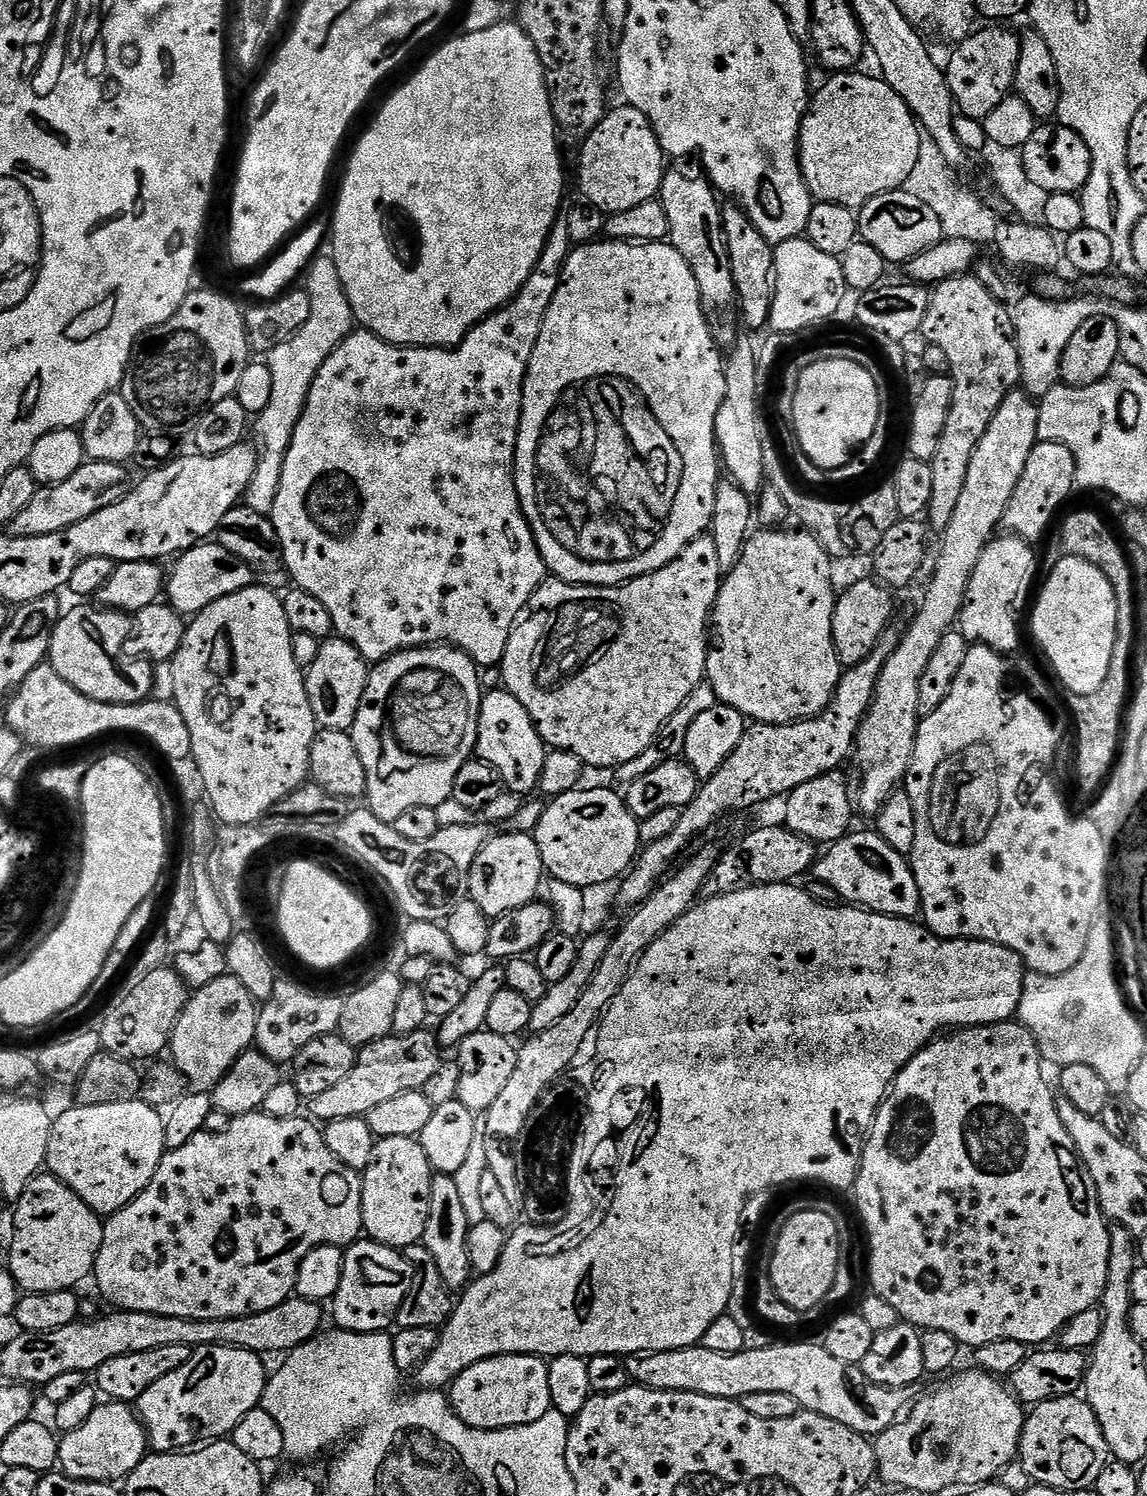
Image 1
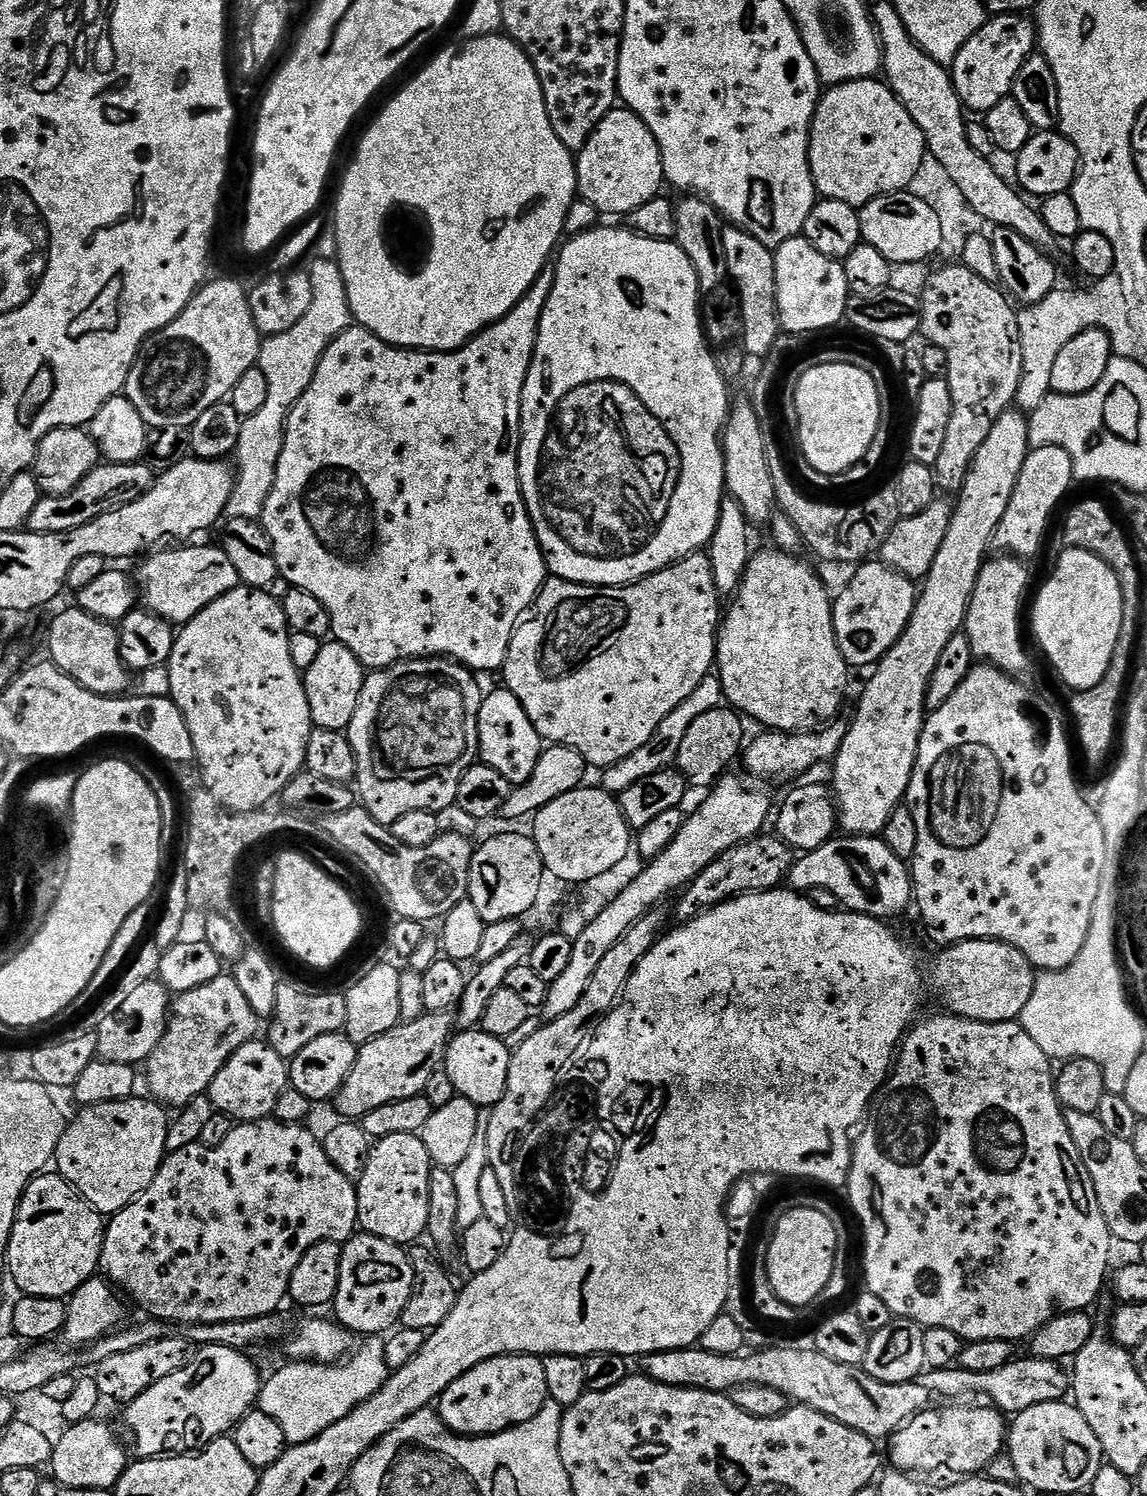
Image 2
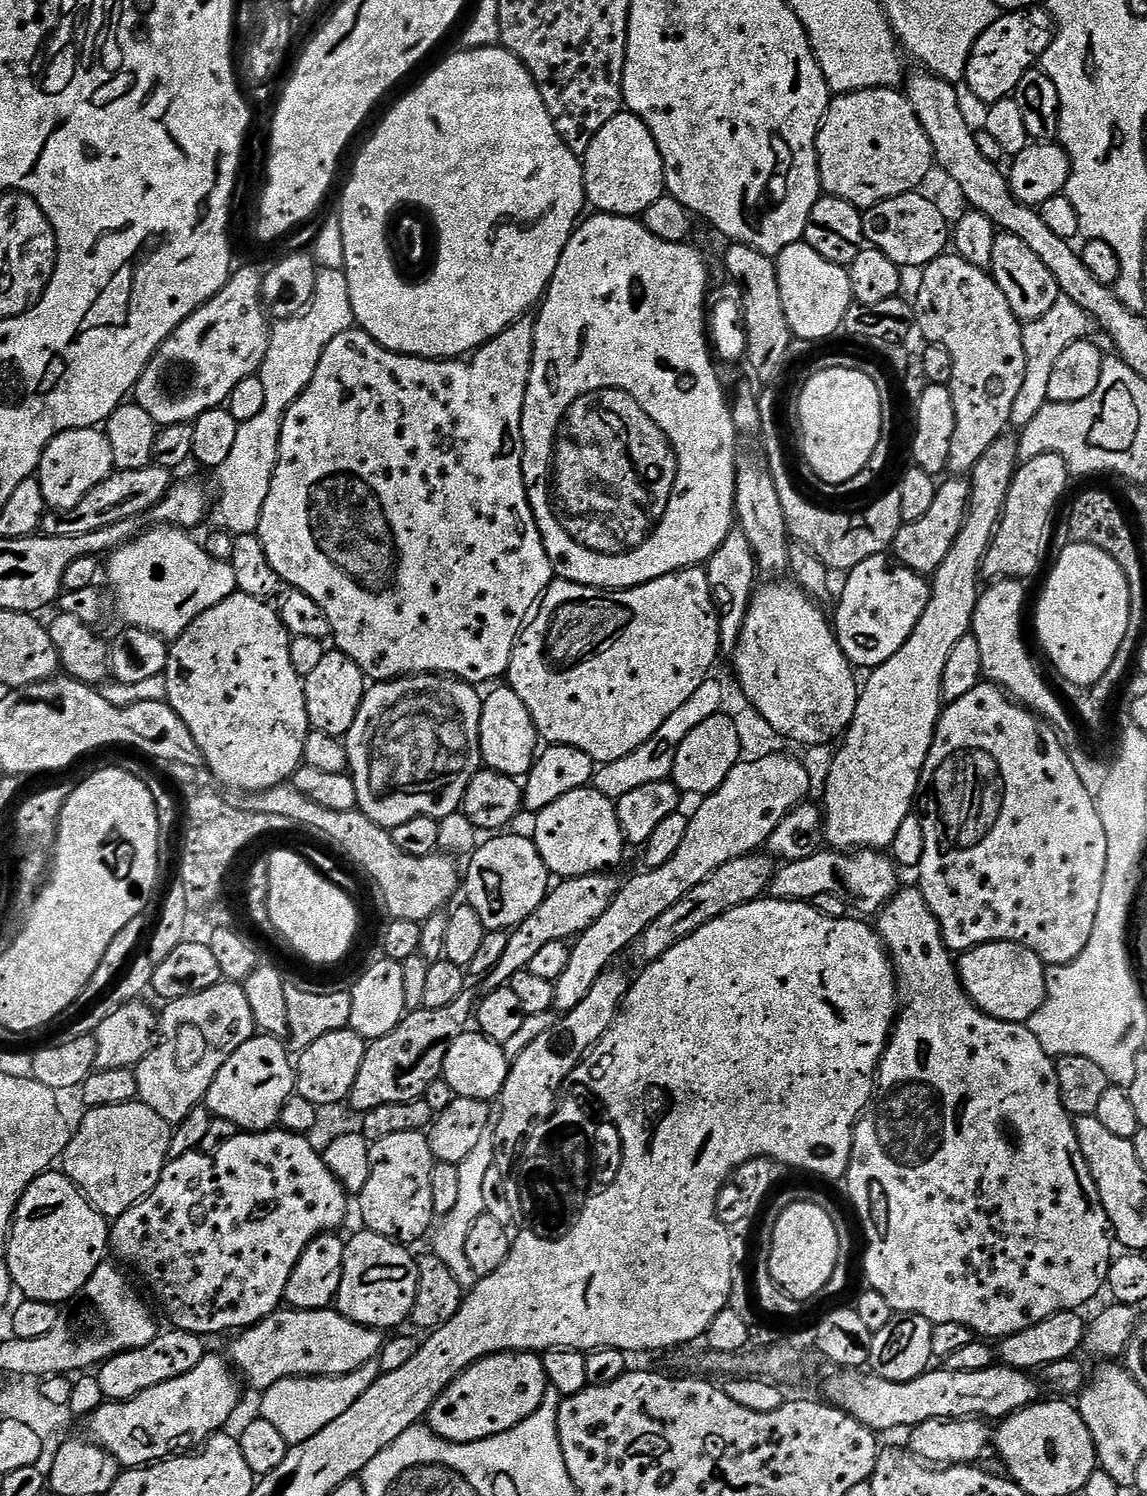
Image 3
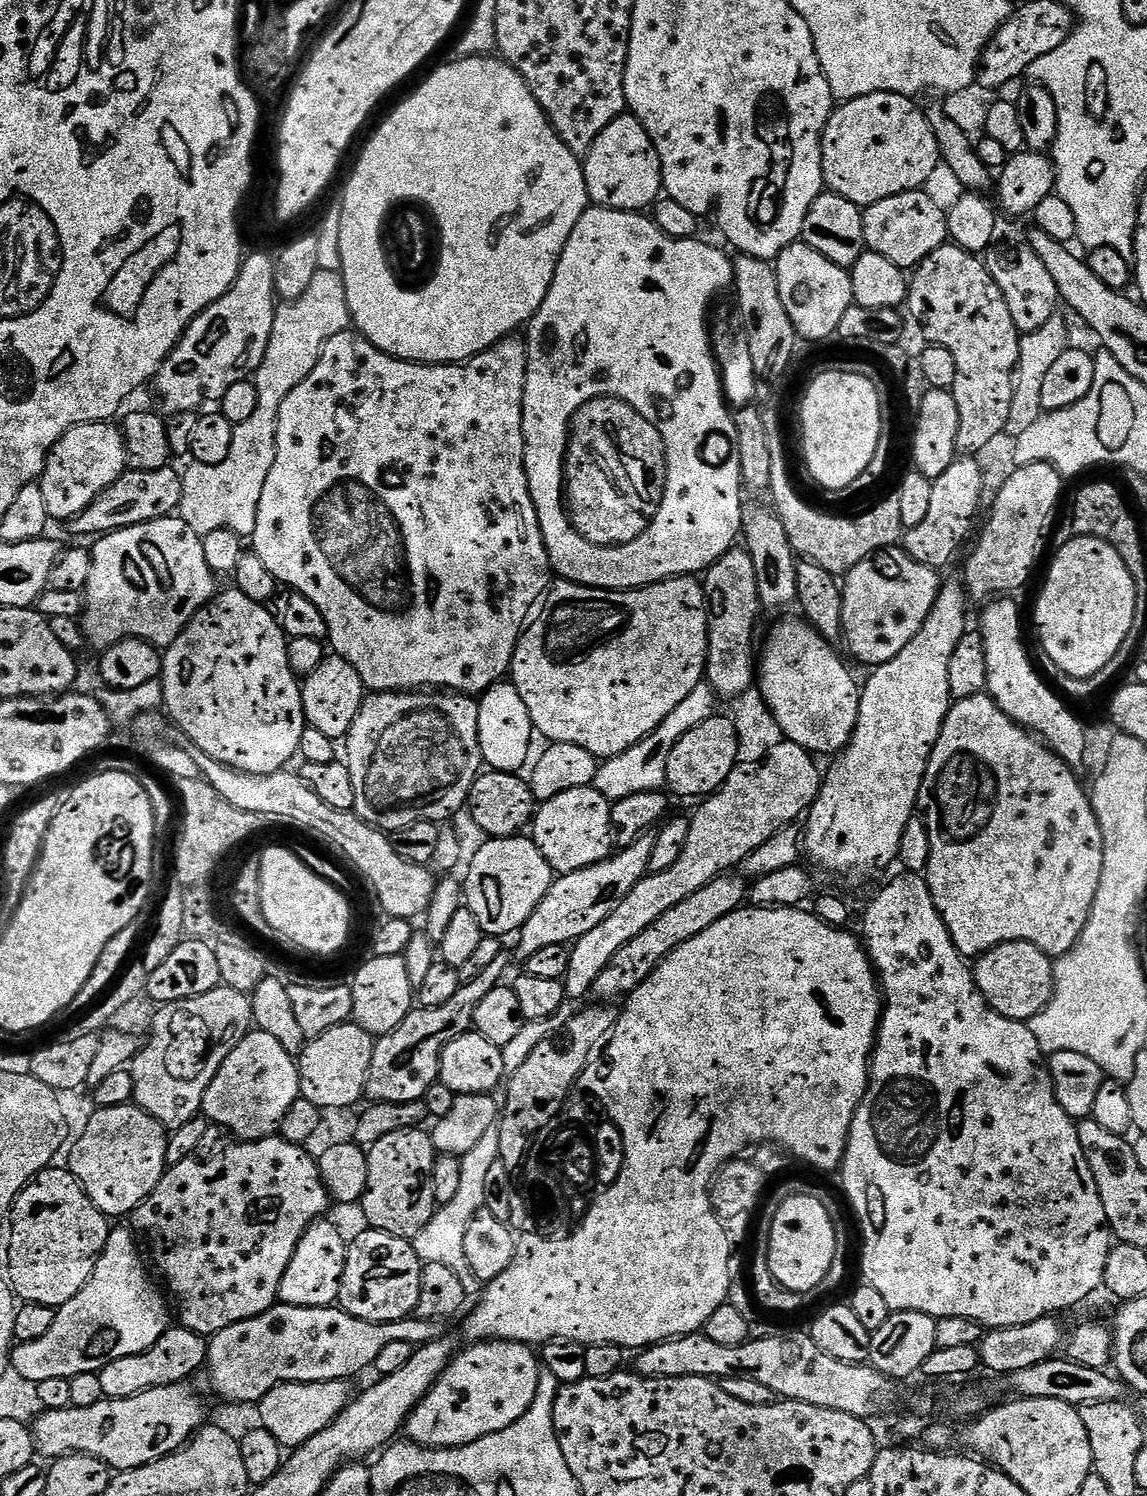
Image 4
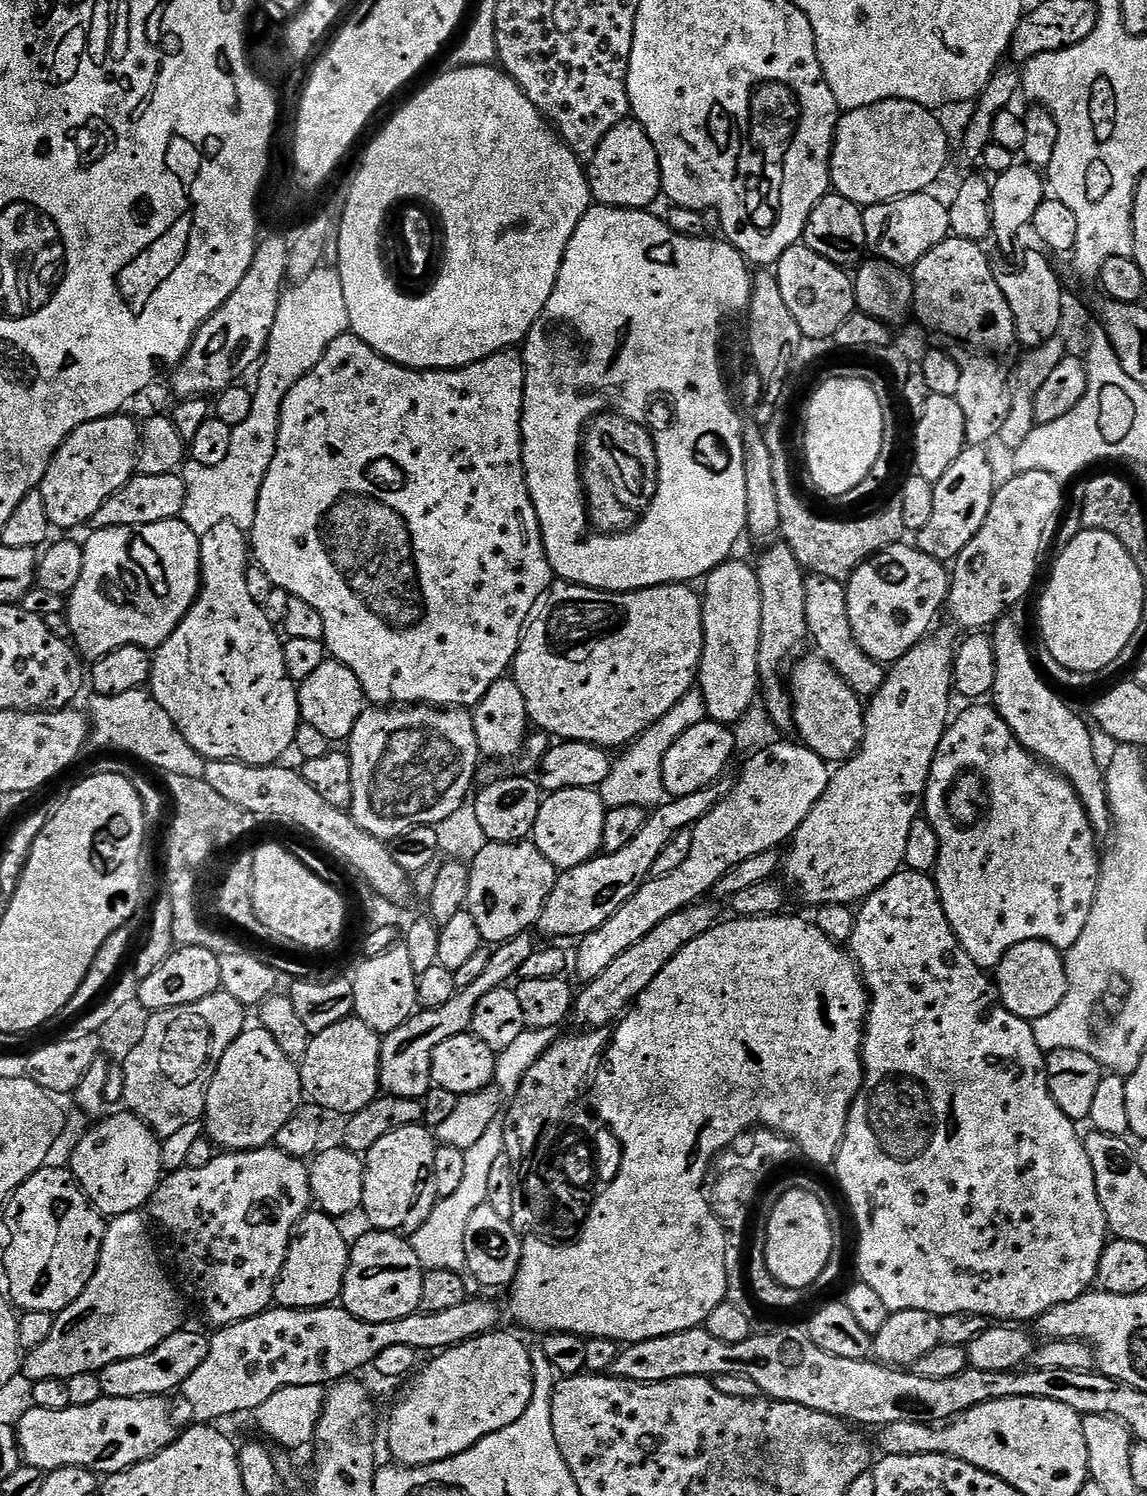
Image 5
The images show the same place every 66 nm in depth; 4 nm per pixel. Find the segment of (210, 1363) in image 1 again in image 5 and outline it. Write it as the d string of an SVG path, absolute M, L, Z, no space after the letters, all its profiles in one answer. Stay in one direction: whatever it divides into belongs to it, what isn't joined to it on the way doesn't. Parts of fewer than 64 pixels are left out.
M104 1396L98 1402L90 1402L90 1406L70 1407L66 1410L42 1410L33 1406L15 1426L23 1463L41 1468L45 1474L59 1468L88 1468L97 1474L125 1472L143 1460L158 1455L163 1448L169 1448L176 1439L178 1428L168 1424L168 1412L170 1416L168 1402L163 1396L138 1398Z

